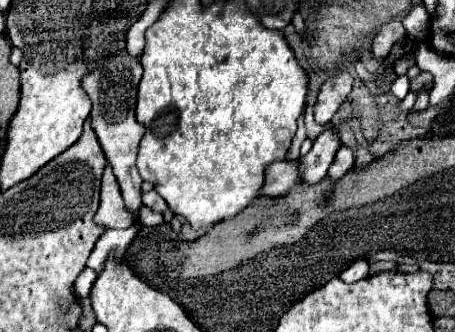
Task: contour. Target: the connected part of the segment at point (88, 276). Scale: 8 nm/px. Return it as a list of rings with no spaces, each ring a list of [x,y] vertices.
[[[84,268],[84,270],[80,272],[80,276],[78,276],[76,282],[74,282],[74,292],[78,294],[80,300],[84,300],[84,298],[90,296],[90,288],[92,288],[94,280],[96,280],[96,272],[94,272],[94,270]]]

